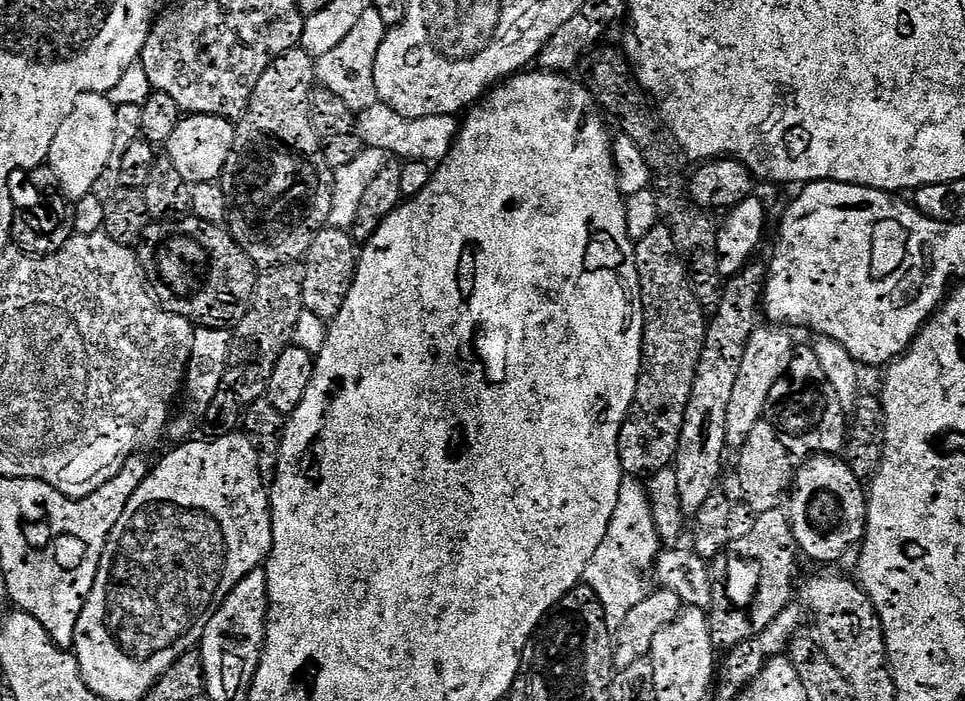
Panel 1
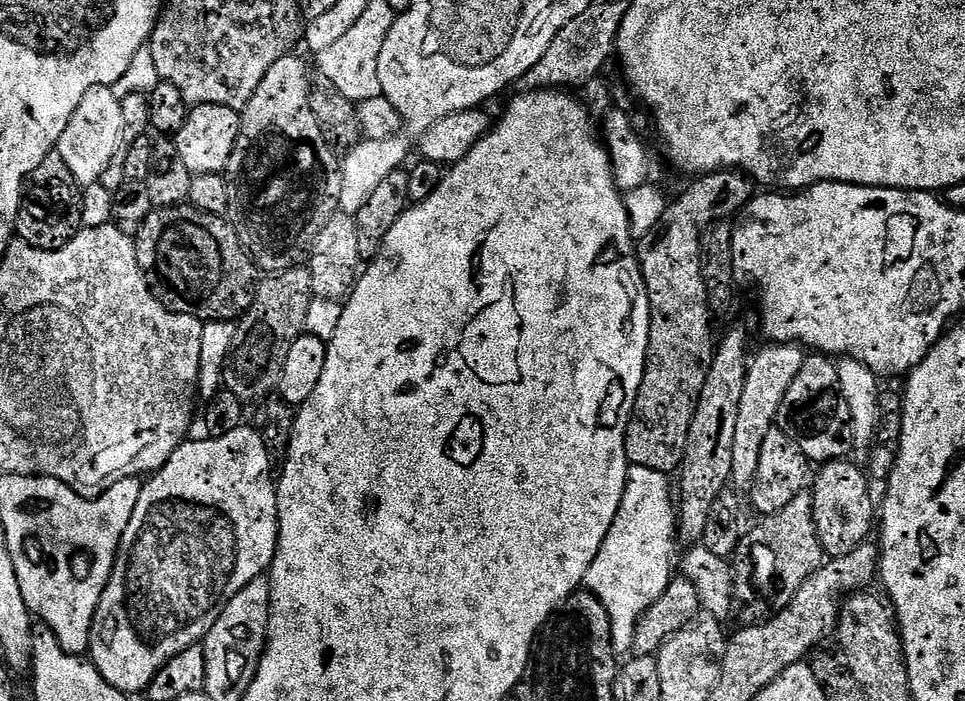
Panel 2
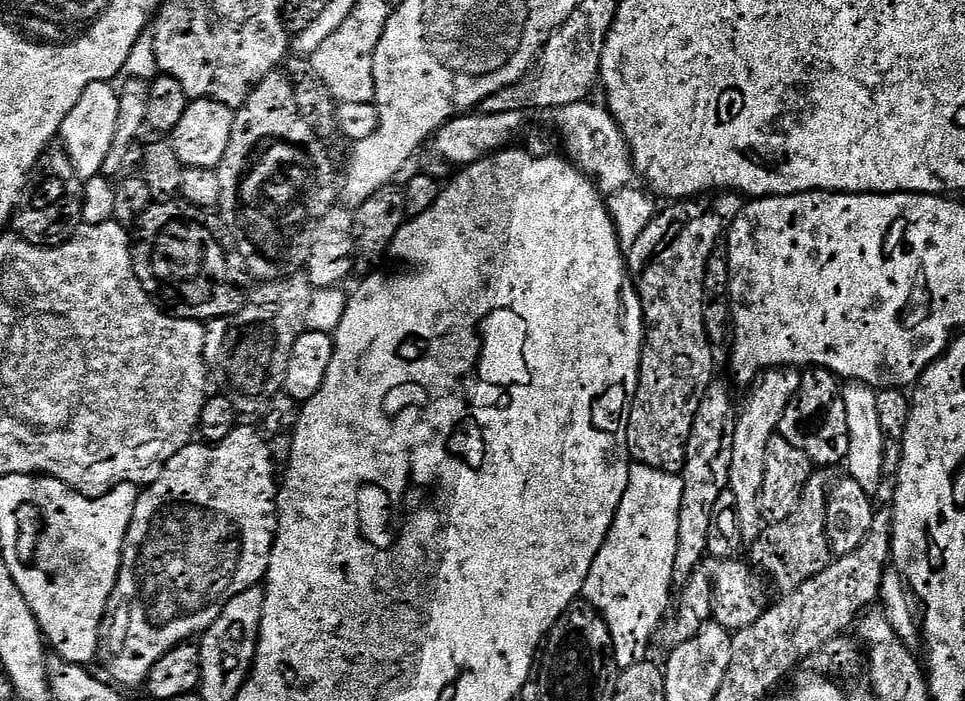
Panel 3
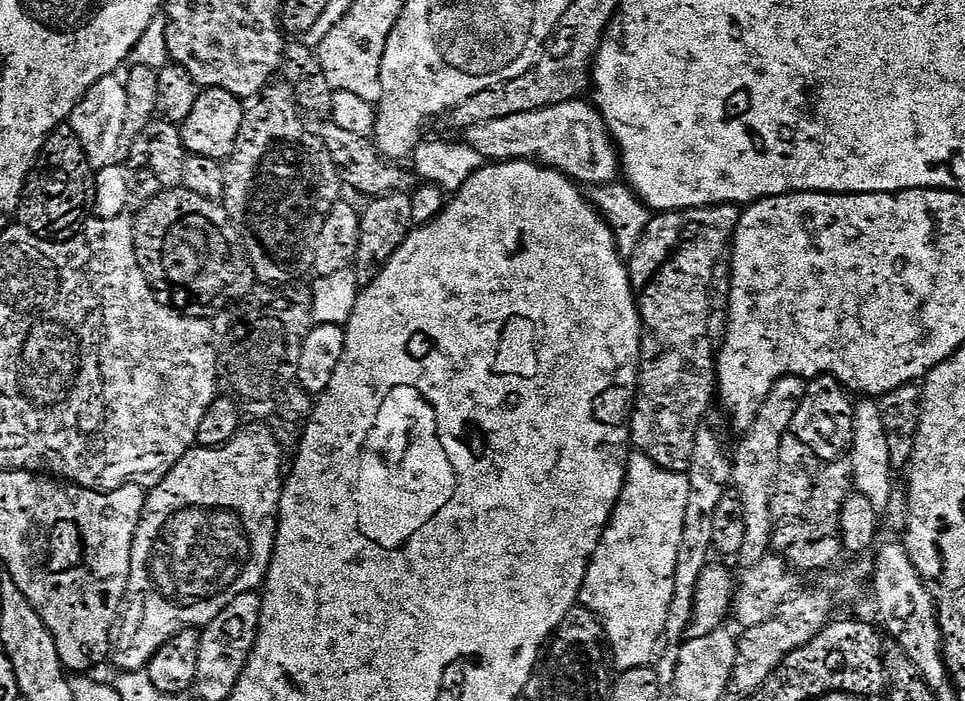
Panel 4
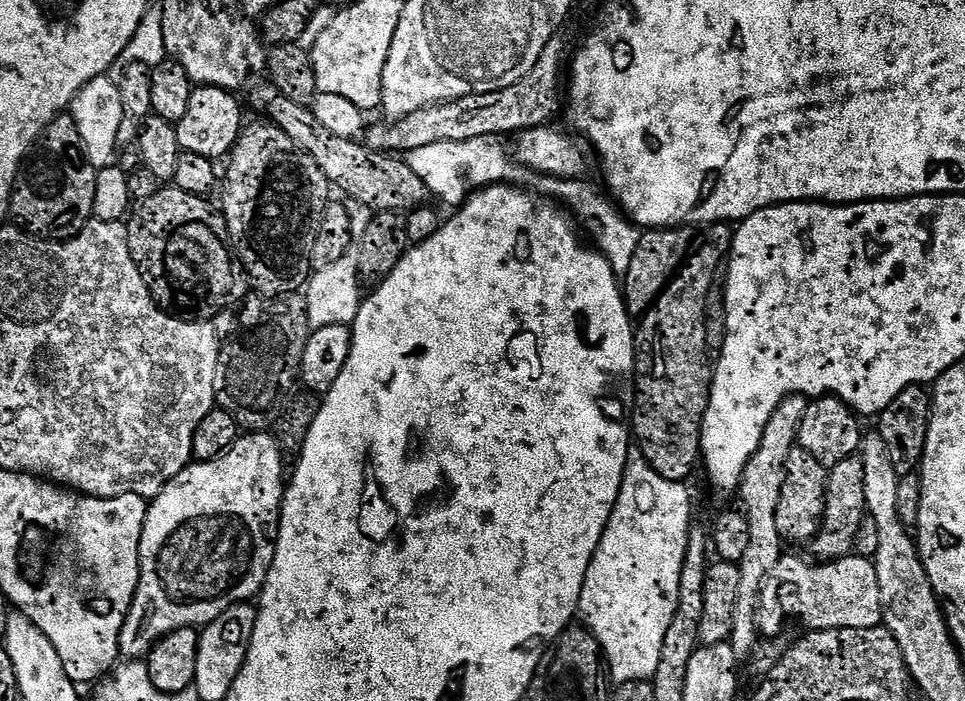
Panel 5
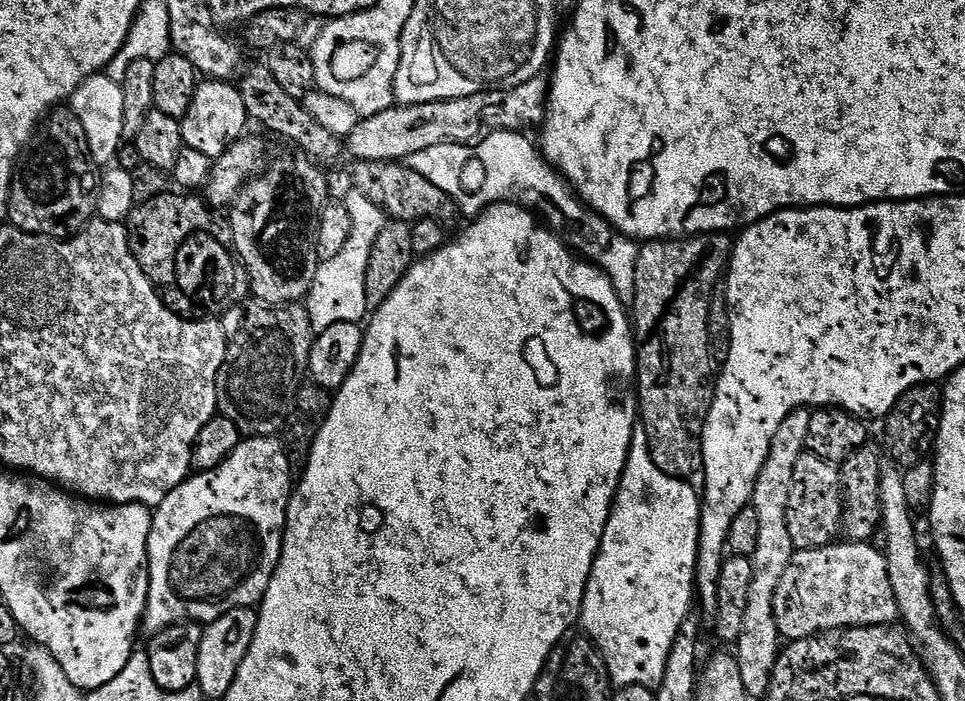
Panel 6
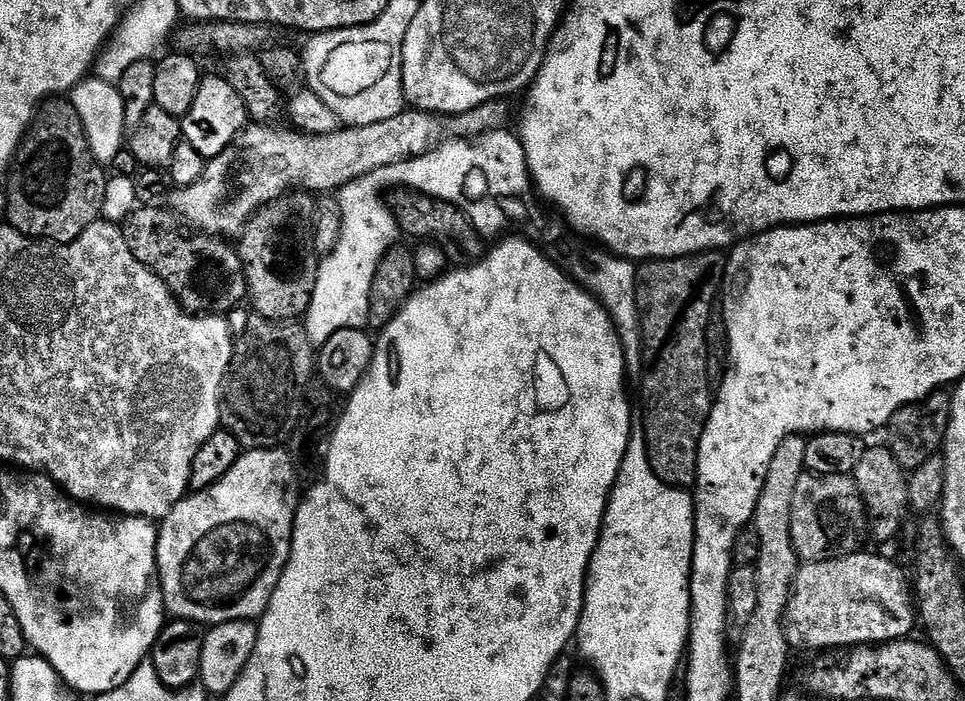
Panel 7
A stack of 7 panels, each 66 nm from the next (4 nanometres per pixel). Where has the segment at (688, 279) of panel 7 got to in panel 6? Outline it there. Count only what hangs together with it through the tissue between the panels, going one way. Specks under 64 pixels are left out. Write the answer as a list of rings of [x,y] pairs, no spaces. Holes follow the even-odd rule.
[[[704,236],[682,240],[654,240],[640,249],[637,268],[634,270],[634,298],[630,301],[630,323],[635,335],[647,337],[657,326],[656,316],[664,314],[664,306],[672,303],[689,277],[706,258],[710,247]]]

